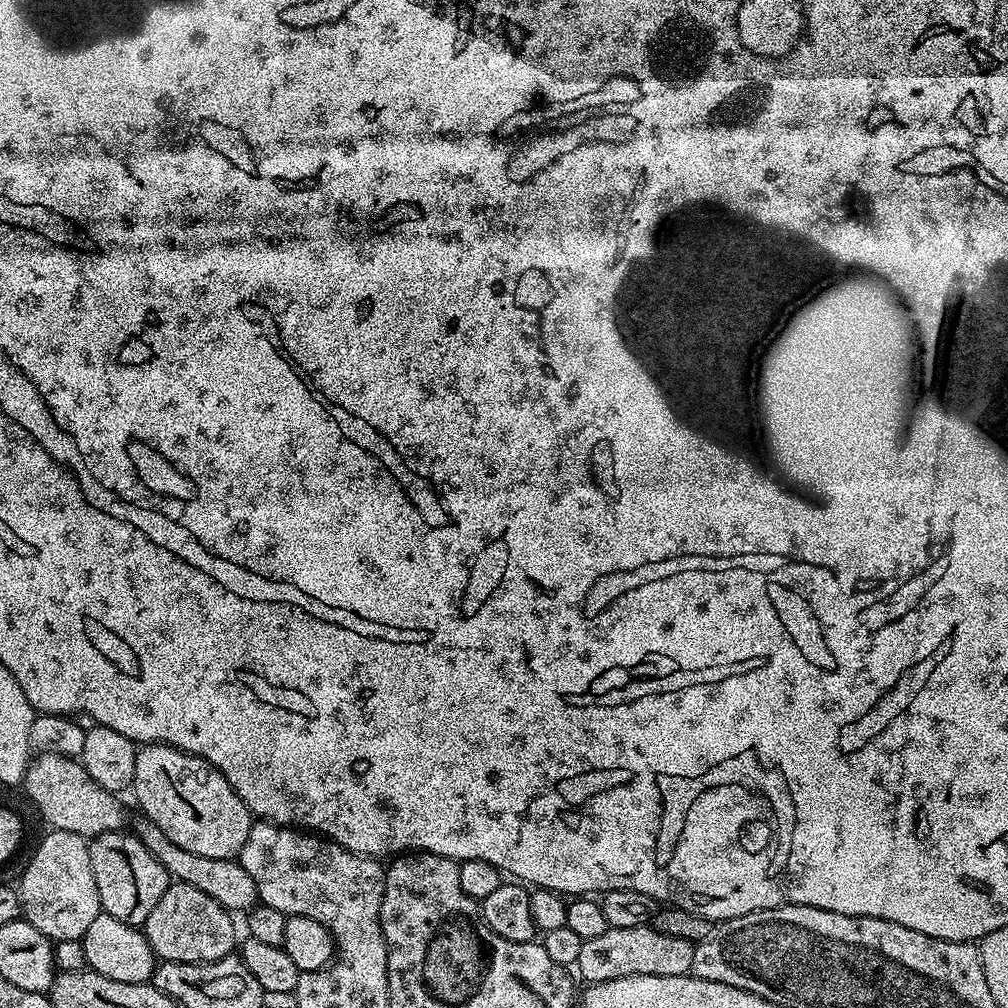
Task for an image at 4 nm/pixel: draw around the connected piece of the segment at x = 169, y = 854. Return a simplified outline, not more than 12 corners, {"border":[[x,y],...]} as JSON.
{"border":[[148,816],[133,835],[179,883],[231,912],[257,905],[254,880],[237,859],[175,845]]}

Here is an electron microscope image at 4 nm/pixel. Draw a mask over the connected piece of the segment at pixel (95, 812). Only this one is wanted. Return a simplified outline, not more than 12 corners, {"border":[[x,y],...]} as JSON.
{"border":[[33,755],[22,789],[58,832],[125,827],[79,759]]}

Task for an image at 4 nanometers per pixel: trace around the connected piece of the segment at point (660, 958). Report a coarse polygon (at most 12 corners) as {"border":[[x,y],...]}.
{"border":[[647,924],[584,941],[585,985],[686,976],[694,946]]}

